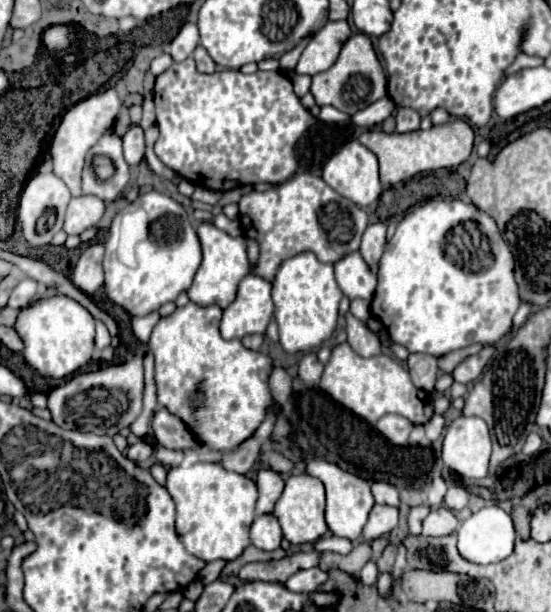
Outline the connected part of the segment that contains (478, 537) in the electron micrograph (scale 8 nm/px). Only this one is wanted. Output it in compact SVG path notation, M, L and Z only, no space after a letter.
M490 506L474 512L468 520L462 522L458 530L458 550L468 562L474 564L494 564L508 558L514 550L514 542L516 532L512 526L512 518L500 506Z

